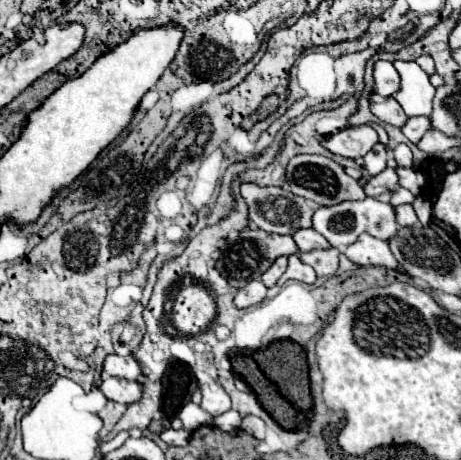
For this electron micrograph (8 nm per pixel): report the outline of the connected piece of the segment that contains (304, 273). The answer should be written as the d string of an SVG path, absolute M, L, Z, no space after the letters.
M292 254L292 256L288 256L288 268L282 274L280 284L286 282L286 280L298 280L298 282L304 282L304 284L314 284L316 282L316 272L312 270L312 266L304 264L300 260L300 254Z

